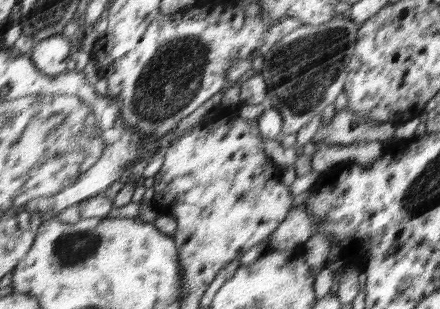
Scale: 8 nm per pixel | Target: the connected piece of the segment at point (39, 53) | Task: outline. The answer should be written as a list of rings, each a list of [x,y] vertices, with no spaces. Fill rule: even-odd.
[[[60,33],[35,43],[30,54],[34,59],[34,66],[52,77],[66,71],[68,62],[73,57],[69,38]]]

